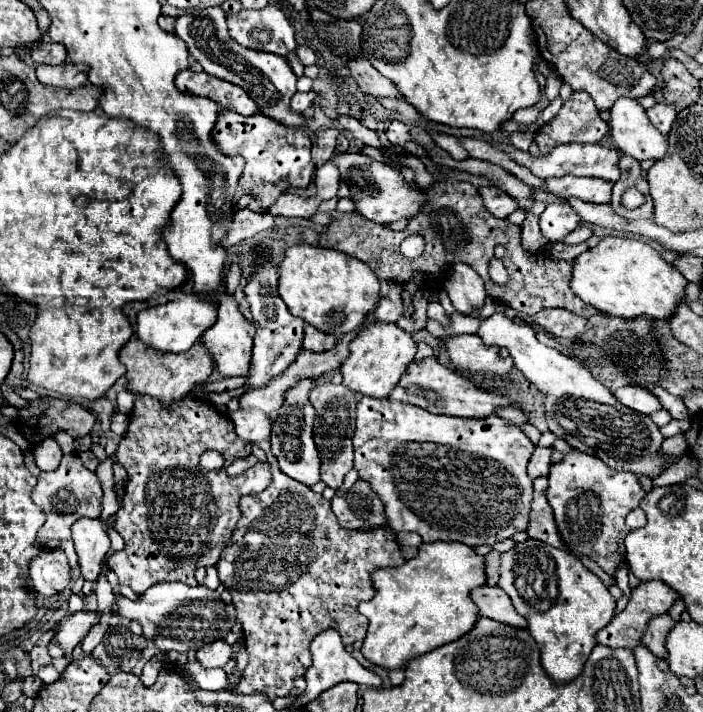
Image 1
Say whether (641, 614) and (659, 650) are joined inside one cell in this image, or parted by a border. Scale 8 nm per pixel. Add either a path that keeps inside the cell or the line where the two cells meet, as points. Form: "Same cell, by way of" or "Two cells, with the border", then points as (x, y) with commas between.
Two cells, with the border (642, 643), (643, 634), (645, 633), (645, 630), (647, 629), (649, 622), (654, 617), (658, 617), (658, 615), (669, 613)

